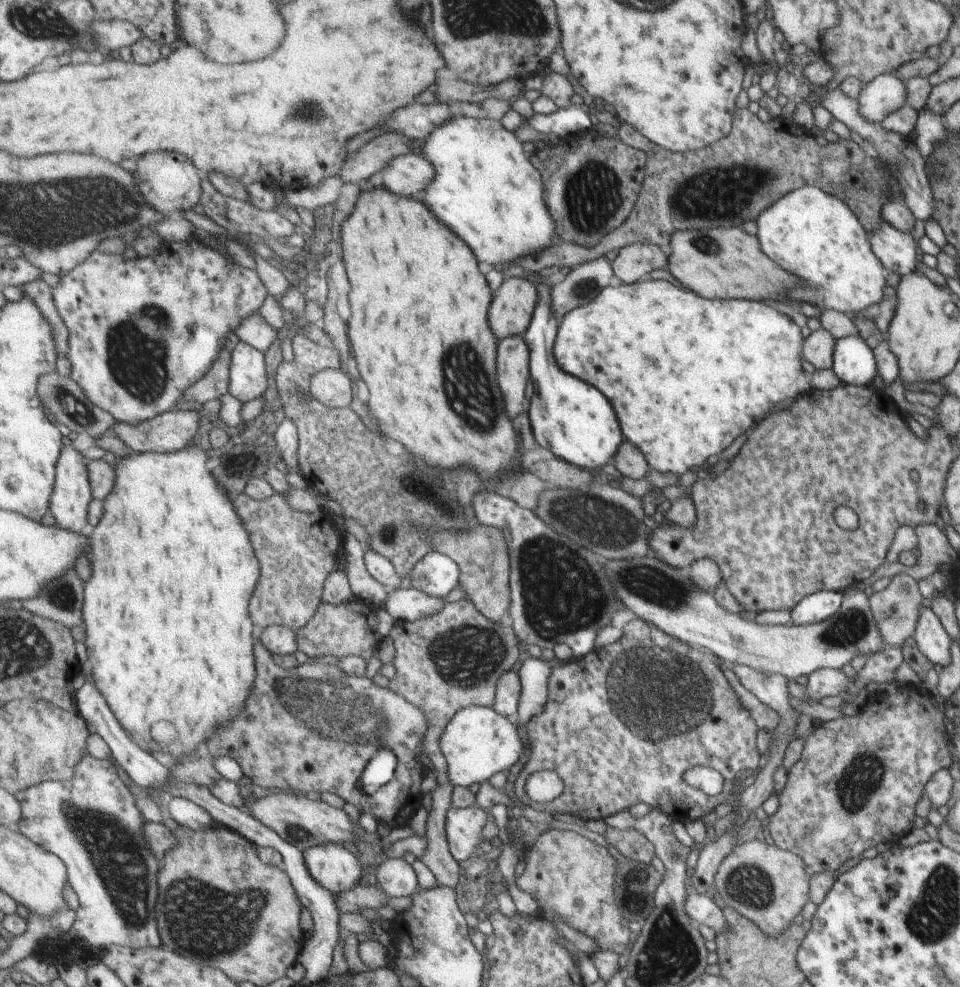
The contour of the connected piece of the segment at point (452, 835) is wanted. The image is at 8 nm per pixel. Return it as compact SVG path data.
M479 805L448 808L444 820L448 851L459 863L466 862L470 854L482 843L482 830L487 821Z

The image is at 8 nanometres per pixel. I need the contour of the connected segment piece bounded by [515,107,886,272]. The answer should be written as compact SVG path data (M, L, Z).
M738 107L734 113L734 131L728 137L697 151L661 152L661 156L653 152L646 156L653 158L647 170L649 177L641 187L632 214L619 228L610 230L597 244L590 247L581 247L575 243L567 244L567 242L552 243L540 253L525 256L515 264L533 272L541 272L543 268L550 266L559 266L565 271L581 263L603 257L609 250L617 250L625 245L658 245L665 248L669 246L673 233L677 231L739 227L741 224L749 224L749 220L756 221L766 207L776 203L788 192L793 192L793 189L801 188L803 185L813 184L821 184L821 188L825 188L825 192L829 194L839 192L837 196L841 196L845 204L856 213L860 224L867 231L871 231L877 224L880 196L883 185L886 184L882 173L884 168L878 160L858 151L854 142L835 142L829 147L822 147L821 144L817 144L817 136L810 131L810 128L777 116L764 123L746 108Z

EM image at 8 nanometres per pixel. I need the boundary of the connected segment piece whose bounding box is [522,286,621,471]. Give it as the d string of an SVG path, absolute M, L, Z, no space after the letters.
M551 286L535 287L539 296L531 326L523 332L522 339L529 347L534 393L530 398L528 417L535 442L549 450L553 457L582 470L592 471L603 466L621 444L621 432L611 410L611 404L601 392L585 381L563 372L553 356L559 316L552 313L549 304Z

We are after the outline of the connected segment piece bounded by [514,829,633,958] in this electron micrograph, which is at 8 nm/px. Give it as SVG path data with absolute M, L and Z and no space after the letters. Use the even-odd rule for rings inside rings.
M550 829L539 834L533 845L523 852L525 867L515 881L515 885L535 900L539 913L551 912L560 916L569 927L587 938L591 938L599 951L611 951L623 958L633 944L633 932L629 931L628 920L623 918L616 906L614 893L616 860L609 854L606 846L599 846L595 842L576 833L572 829Z

